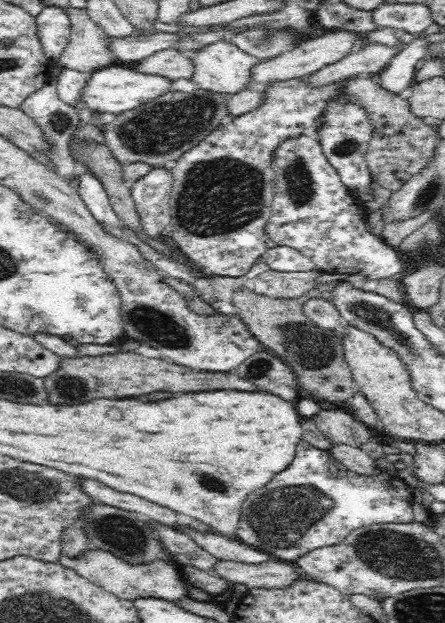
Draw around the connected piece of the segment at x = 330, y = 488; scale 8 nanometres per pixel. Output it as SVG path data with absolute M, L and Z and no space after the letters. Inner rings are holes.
M304 440L297 445L296 451L295 461L281 473L275 474L261 489L245 498L238 521L239 541L273 556L275 560L294 564L299 557L313 549L341 543L361 526L415 522L411 509L415 498L414 490L397 474L390 474L381 468L381 472L373 473L373 476L355 473L335 459L329 450L316 449Z

